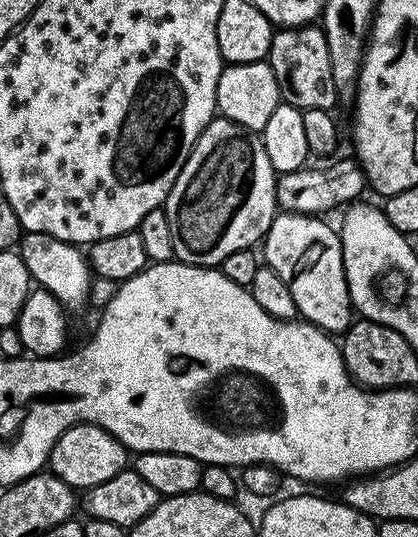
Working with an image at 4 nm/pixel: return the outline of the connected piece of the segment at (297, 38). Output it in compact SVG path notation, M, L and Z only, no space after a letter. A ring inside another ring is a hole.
M319 25L277 29L266 61L276 76L285 103L302 111L312 108L332 110L337 105L338 92L335 90L335 79L332 78L327 36Z

